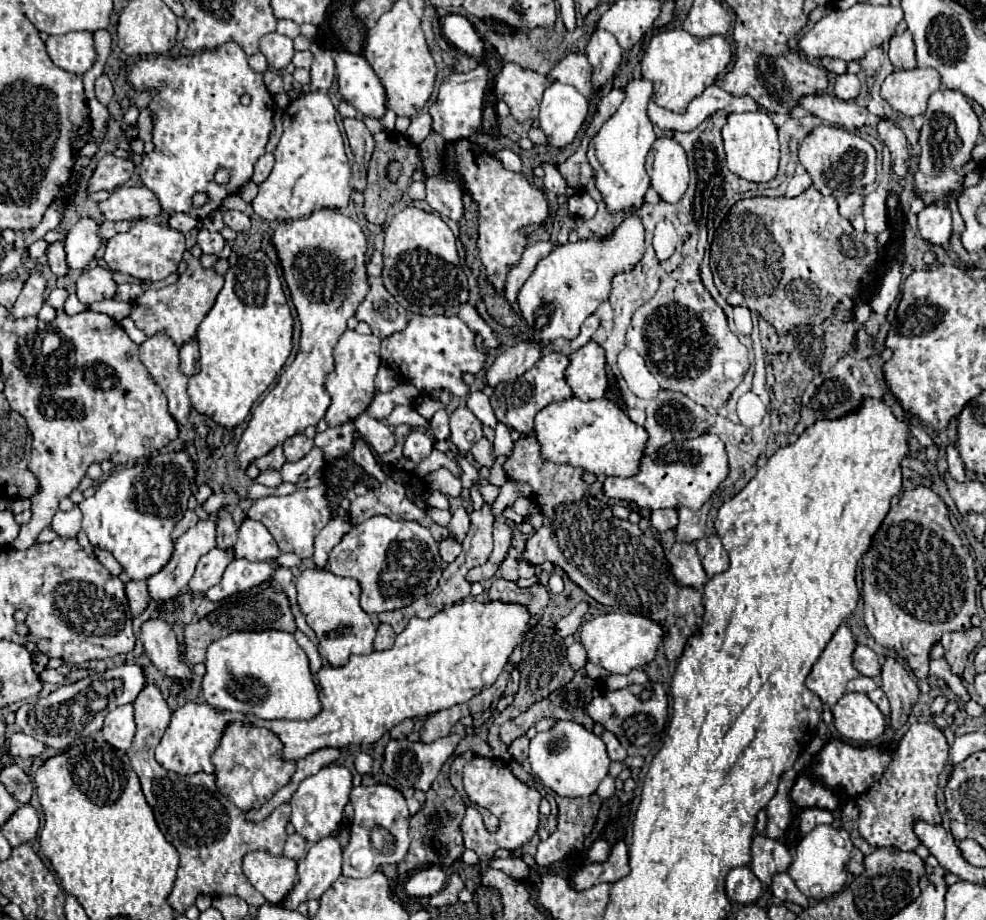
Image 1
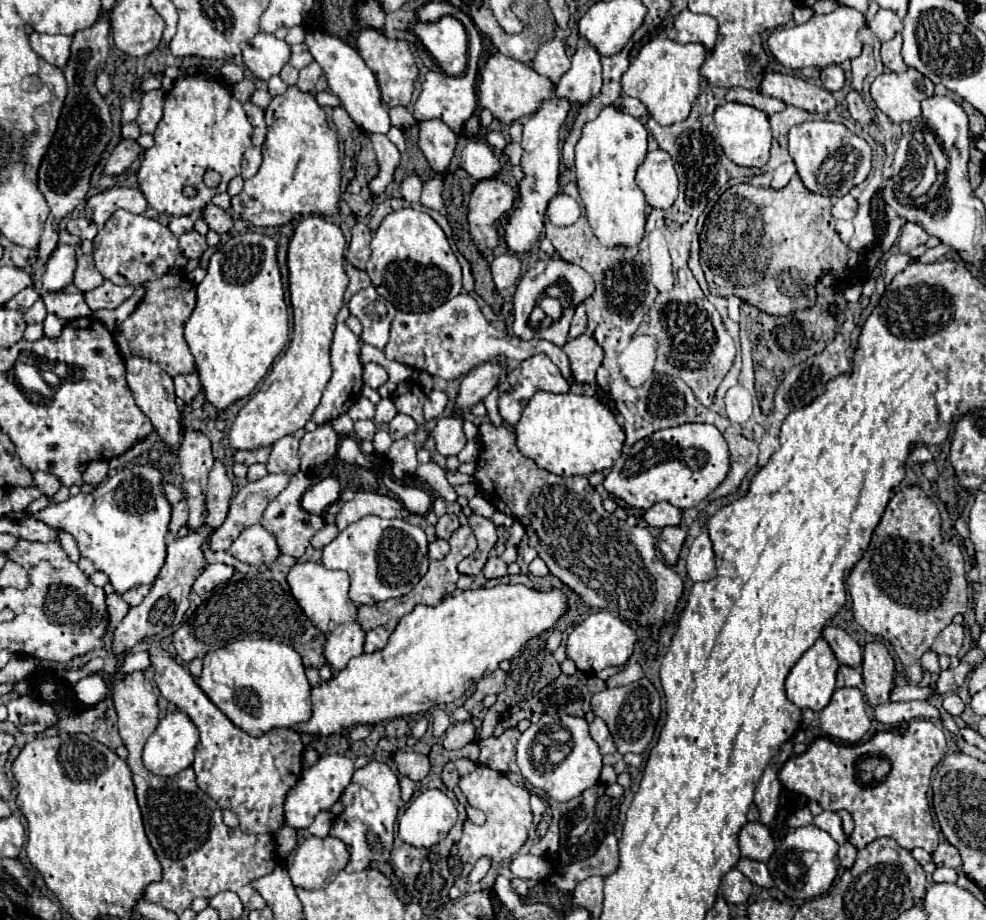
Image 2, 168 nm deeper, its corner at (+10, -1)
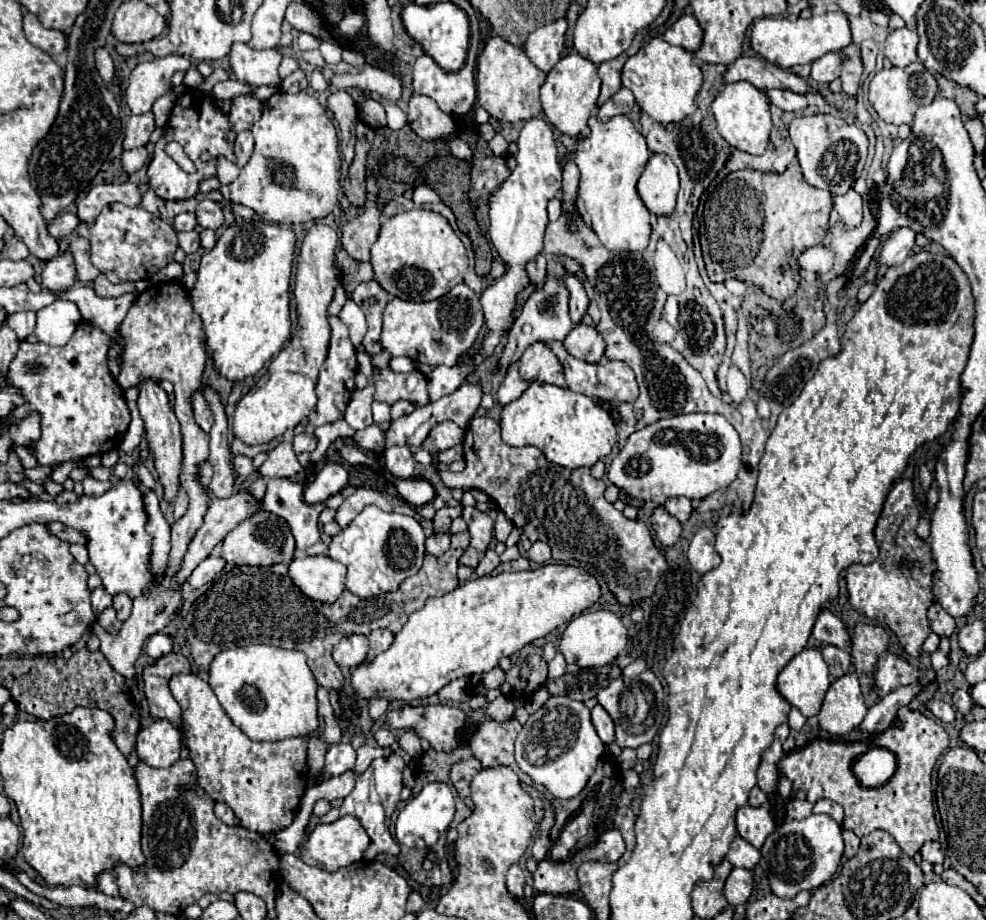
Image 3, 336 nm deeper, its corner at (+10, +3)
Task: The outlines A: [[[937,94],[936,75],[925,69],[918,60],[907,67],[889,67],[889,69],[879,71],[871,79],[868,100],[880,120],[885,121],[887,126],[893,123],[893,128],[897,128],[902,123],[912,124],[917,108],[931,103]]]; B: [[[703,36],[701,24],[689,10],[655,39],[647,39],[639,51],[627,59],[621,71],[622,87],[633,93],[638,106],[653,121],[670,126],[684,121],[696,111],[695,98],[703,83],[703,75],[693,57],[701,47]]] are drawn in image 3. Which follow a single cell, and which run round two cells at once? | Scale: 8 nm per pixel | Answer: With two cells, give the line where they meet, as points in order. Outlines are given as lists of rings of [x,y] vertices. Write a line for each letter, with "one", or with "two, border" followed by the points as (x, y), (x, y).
A: one
B: two, border (660, 35), (672, 44), (683, 46), (694, 53)

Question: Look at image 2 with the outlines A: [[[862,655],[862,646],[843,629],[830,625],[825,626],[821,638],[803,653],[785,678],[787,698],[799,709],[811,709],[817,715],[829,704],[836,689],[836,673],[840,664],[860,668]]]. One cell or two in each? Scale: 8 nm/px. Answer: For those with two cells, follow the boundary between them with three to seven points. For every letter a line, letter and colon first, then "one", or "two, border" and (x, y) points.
A: two, border (821, 638), (828, 644), (835, 658), (840, 663)

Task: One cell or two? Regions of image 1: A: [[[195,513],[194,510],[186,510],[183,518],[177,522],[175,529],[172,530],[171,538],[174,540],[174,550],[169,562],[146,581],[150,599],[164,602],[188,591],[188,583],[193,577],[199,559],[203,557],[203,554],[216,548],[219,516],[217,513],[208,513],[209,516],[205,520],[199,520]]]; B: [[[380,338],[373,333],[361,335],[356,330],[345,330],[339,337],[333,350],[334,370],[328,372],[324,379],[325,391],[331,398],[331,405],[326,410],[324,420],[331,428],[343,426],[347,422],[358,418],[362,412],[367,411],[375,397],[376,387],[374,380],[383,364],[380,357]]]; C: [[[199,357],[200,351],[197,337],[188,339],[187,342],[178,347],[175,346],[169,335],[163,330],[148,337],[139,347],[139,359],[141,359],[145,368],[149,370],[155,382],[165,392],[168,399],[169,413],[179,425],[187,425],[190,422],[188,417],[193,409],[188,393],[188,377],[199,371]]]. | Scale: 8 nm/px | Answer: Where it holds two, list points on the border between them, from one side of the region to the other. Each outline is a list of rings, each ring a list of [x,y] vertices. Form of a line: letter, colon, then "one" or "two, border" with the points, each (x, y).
A: two, border (200, 521), (187, 529), (174, 540)
B: one
C: two, border (180, 347), (178, 350), (179, 365), (187, 377)

